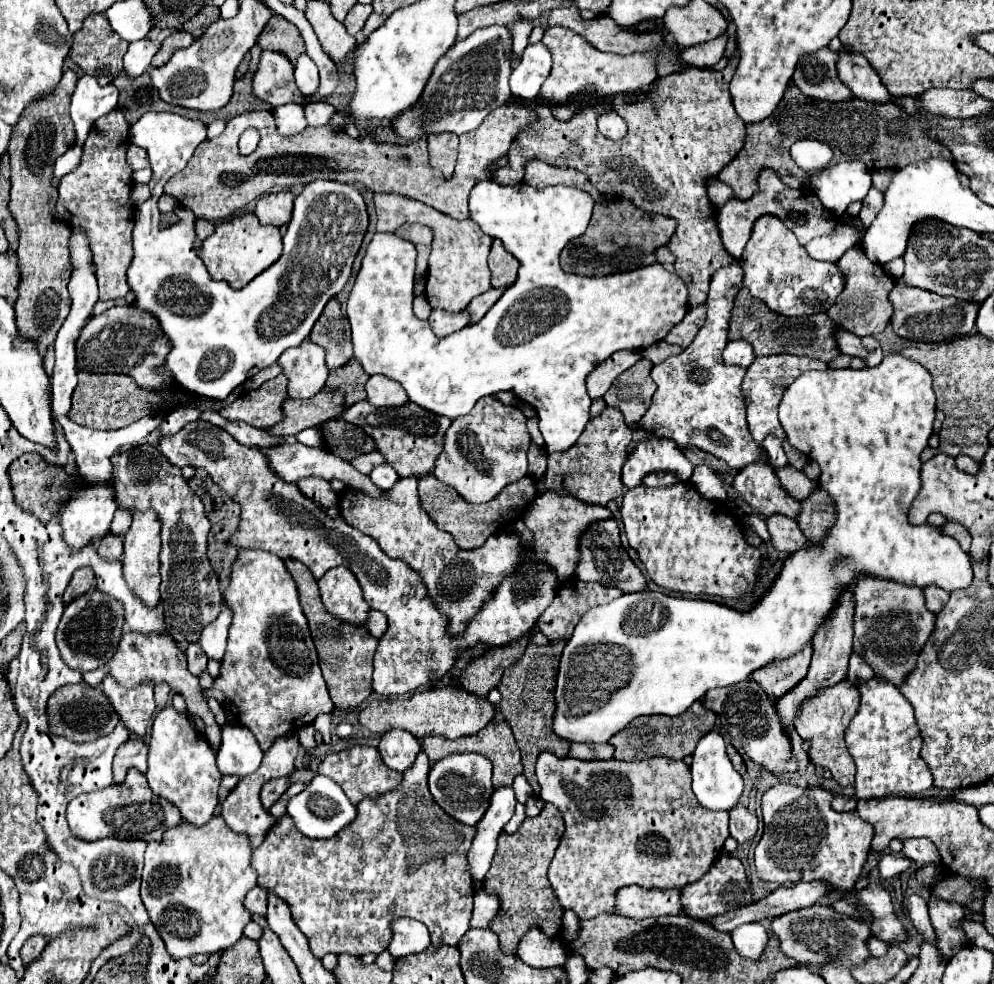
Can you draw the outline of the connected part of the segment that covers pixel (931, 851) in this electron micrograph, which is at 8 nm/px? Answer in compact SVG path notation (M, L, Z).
M906 839L902 853L916 863L916 869L930 863L936 863L936 865L942 863L940 853L930 839Z

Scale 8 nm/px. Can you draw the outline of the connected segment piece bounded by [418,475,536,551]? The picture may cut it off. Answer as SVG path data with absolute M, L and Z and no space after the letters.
M424 475L418 481L418 493L420 493L420 505L428 513L428 517L436 523L436 527L442 527L442 531L448 531L460 549L476 549L480 547L490 535L500 533L500 529L506 527L506 523L516 521L524 507L534 501L536 497L536 481L532 477L524 477L512 485L508 485L496 499L484 505L470 505L466 503L452 487L440 483L434 475Z

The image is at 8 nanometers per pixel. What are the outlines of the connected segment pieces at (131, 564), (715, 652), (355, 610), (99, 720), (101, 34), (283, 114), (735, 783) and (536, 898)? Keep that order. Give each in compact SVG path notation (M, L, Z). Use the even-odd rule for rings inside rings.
M152 509L148 511L134 511L132 515L132 525L128 533L124 535L124 553L122 553L122 563L124 563L124 577L130 585L130 589L148 605L156 607L160 601L160 521L156 519L156 513Z
M894 353L884 357L884 361L878 367L868 367L868 369L828 369L828 371L808 371L802 373L786 391L784 397L780 401L780 409L778 409L778 417L786 435L786 441L800 453L804 453L808 459L816 461L822 469L820 475L820 487L826 489L834 501L836 501L836 527L828 533L824 547L816 547L810 543L810 547L804 551L796 551L794 555L784 559L784 567L782 573L778 575L778 579L774 581L774 585L770 587L770 591L760 599L760 603L748 611L736 611L730 609L726 605L718 605L718 603L708 603L708 601L700 601L700 599L680 599L680 597L670 597L664 595L660 591L638 591L638 593L624 593L622 597L614 599L612 603L600 605L600 607L592 607L592 611L588 611L580 623L574 629L572 639L566 643L564 651L562 651L562 661L560 661L560 669L558 669L558 683L556 683L556 711L554 711L554 721L552 721L552 729L556 731L556 735L568 743L608 743L610 737L614 737L618 731L622 731L634 717L640 715L668 715L668 717L676 717L680 713L684 713L694 701L700 701L708 689L714 687L728 687L732 683L740 683L744 679L750 677L750 673L754 673L756 669L778 661L778 659L788 659L790 655L794 655L796 651L800 651L808 641L812 641L812 637L816 635L818 627L828 619L830 611L836 607L836 599L838 595L844 591L844 587L850 587L856 581L856 575L876 575L876 577L884 577L884 579L892 579L904 585L916 585L916 587L926 587L926 585L936 585L944 591L954 591L954 589L964 589L966 585L972 583L972 563L968 559L968 553L960 551L958 541L954 541L952 537L944 535L938 531L938 527L932 525L910 525L908 523L908 509L916 497L916 493L920 491L920 453L922 449L928 447L928 437L932 435L932 423L934 423L934 411L936 411L936 399L934 399L934 391L932 391L932 377L930 373L916 361L904 359L902 355Z
M340 565L330 569L320 581L320 595L324 607L338 619L352 623L356 627L366 623L368 617L368 603L362 597L362 589L354 573Z
M78 683L60 687L48 699L48 721L50 721L50 731L54 735L66 737L76 743L84 743L84 741L94 741L102 735L110 735L114 727L120 723L120 717L116 717L114 707L108 703L108 697L100 693L98 687Z
M96 13L96 15L90 15L90 17L84 21L82 29L74 35L74 43L72 43L72 53L70 53L70 57L72 57L72 61L74 61L86 75L96 77L96 81L98 81L100 85L108 85L108 83L112 83L112 81L120 75L120 71L122 71L122 57L124 57L126 49L128 49L128 43L126 43L120 35L116 35L116 33L112 31L108 19L106 19L102 13Z
M296 103L276 107L274 119L276 119L276 129L285 137L294 136L308 127L308 123L304 119L304 109Z
M716 731L706 733L700 739L700 743L698 743L692 759L694 761L692 761L690 771L692 771L692 789L694 789L696 799L706 809L712 809L712 811L718 811L718 809L730 811L738 803L738 799L742 795L742 789L744 789L744 783L742 783L740 773L736 773L736 769L732 767L728 755L726 755L726 743L724 743L722 735L716 733Z
M552 803L546 805L546 809L532 819L524 819L520 829L512 835L502 833L498 837L498 849L492 861L492 867L484 879L484 887L490 893L496 893L500 897L500 911L496 919L492 921L492 931L500 937L500 947L506 955L514 955L520 937L536 923L540 929L554 937L560 933L562 927L562 913L556 895L554 895L554 907L552 907L552 887L548 887L548 863L552 861L552 855L558 847L558 841L564 833L564 821L560 811L552 807ZM542 915L548 915L542 919Z

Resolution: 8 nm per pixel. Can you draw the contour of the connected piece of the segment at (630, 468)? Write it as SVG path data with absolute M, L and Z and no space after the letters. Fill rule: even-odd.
M646 435L648 443L640 443L628 457L622 469L622 483L630 489L642 485L644 475L652 471L674 471L682 481L692 475L690 461L676 449L676 443L660 439L656 435Z

